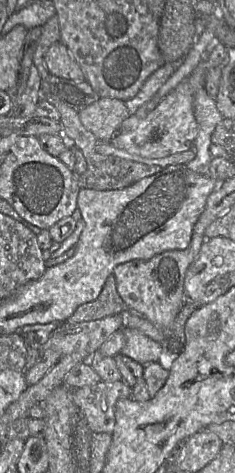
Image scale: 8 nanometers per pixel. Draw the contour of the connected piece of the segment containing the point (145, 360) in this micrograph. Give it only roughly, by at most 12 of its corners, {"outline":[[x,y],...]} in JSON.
{"outline":[[122,327],[121,354],[143,366],[165,361],[164,345]]}

